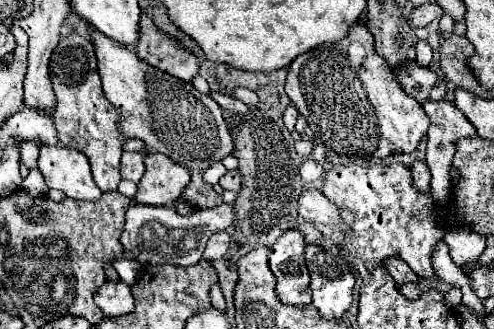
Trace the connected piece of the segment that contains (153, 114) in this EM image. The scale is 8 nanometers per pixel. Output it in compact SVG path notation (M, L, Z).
M91 27L91 37L97 53L99 75L103 81L103 93L107 101L119 111L117 123L125 139L141 139L145 153L163 153L177 165L183 165L191 173L191 181L183 191L183 199L191 201L195 209L209 209L221 205L223 199L203 181L203 171L233 153L233 139L221 107L209 97L199 93L191 83L179 81L145 61L139 61L135 51L111 41L103 33Z

